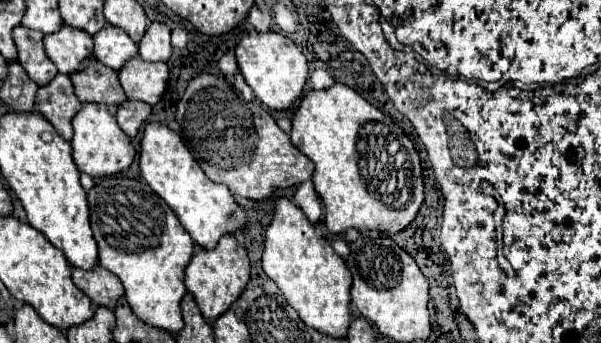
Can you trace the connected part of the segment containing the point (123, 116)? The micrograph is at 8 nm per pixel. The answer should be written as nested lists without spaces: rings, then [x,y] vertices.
[[[124,102],[124,106],[120,106],[120,110],[116,112],[116,120],[120,124],[120,128],[130,136],[134,138],[138,134],[138,130],[142,128],[142,124],[148,120],[152,112],[152,106],[144,104],[144,102]]]

